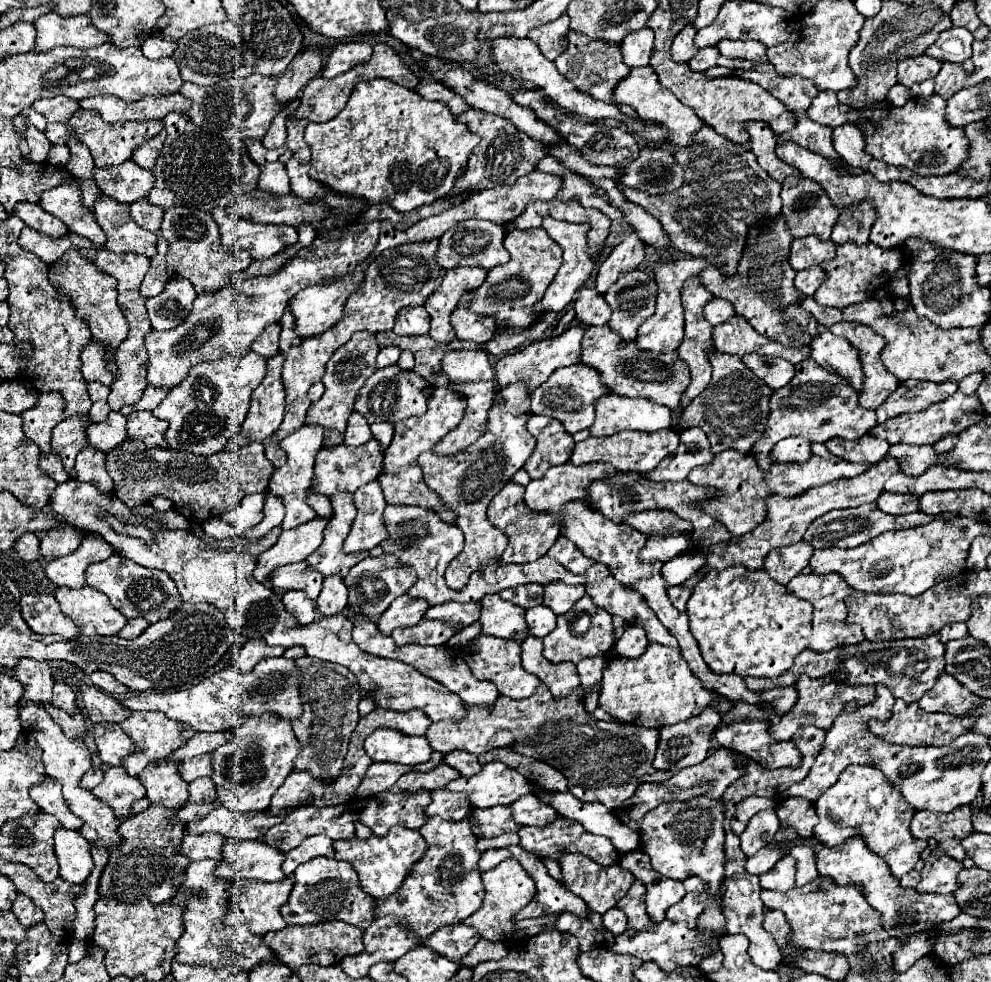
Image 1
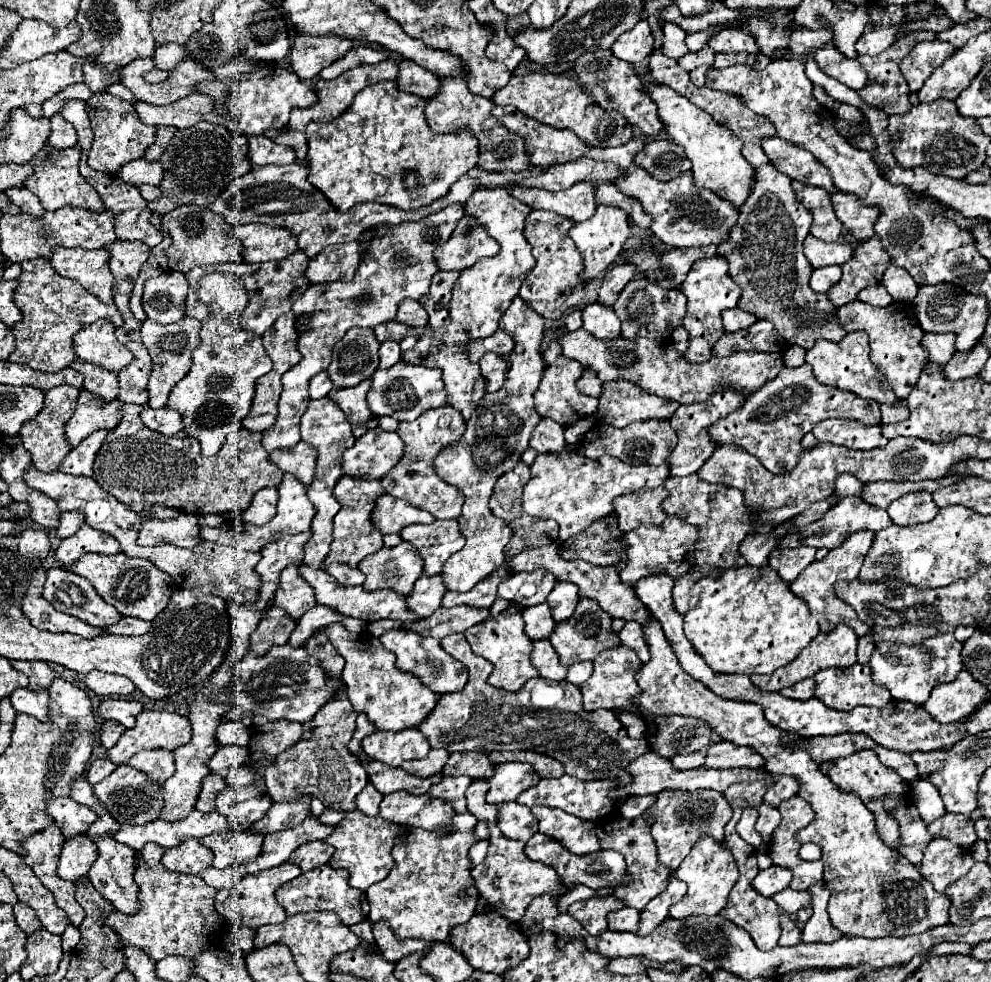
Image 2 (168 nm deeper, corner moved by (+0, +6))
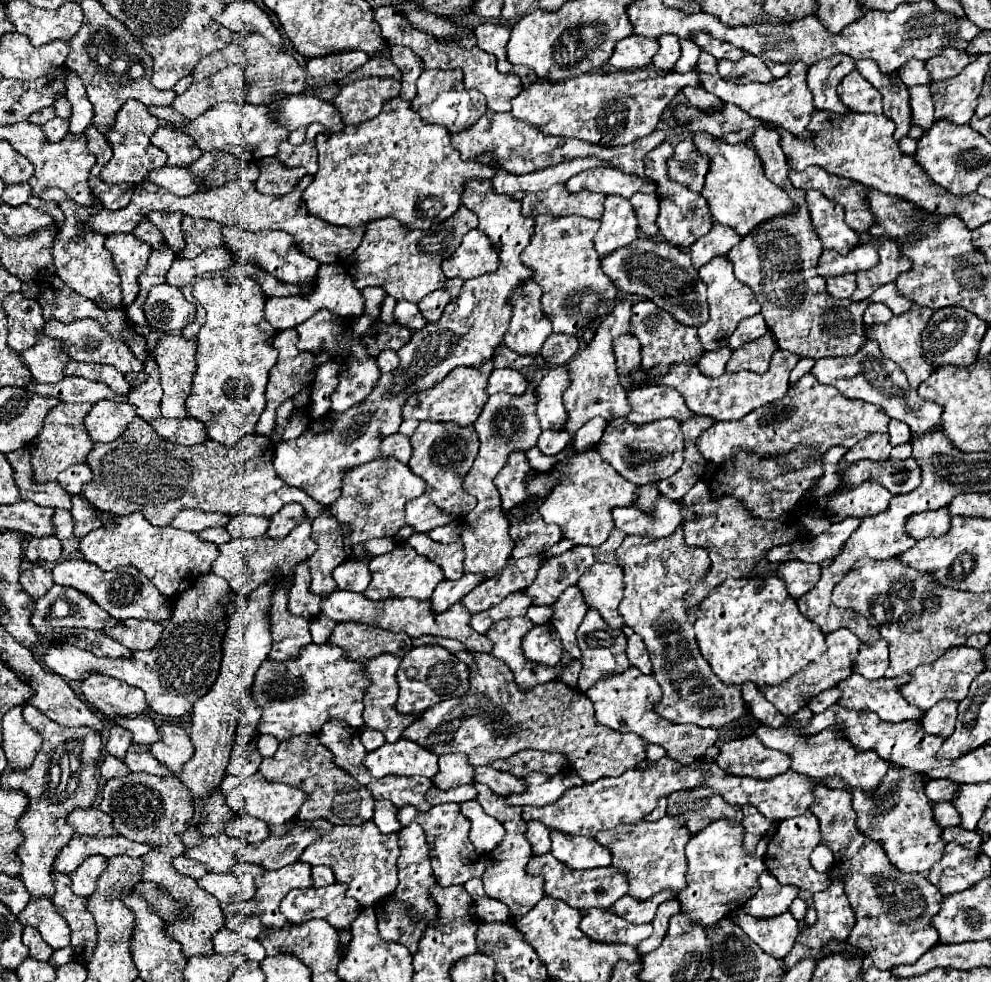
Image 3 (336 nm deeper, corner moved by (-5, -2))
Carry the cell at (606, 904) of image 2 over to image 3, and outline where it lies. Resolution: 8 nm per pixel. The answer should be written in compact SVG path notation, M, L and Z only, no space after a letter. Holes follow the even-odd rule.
M659 891L659 895L653 895L653 899L645 899L645 901L633 899L631 895L625 895L611 909L631 923L651 923L657 907L673 897L675 895L671 895L671 891Z

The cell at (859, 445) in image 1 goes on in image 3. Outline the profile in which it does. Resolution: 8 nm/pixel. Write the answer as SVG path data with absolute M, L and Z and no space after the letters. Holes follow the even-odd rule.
M869 435L867 439L863 439L861 443L857 443L855 447L851 447L845 457L839 461L839 471L845 471L851 463L863 461L863 459L871 459L871 461L885 461L891 453L891 445L889 445L889 437L887 435Z

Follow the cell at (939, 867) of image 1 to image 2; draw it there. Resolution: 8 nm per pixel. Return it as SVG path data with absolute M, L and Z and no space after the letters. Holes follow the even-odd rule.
M934 837L924 851L920 873L934 885L936 891L942 893L950 883L966 875L972 865L974 859L970 857L970 851L956 847L946 839Z

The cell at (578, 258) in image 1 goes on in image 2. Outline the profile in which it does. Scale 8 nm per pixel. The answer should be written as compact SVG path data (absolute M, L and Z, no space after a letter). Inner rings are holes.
M598 207L592 219L574 223L570 227L568 235L576 243L576 249L580 251L580 255L584 259L584 271L580 275L582 281L598 277L616 259L616 255L622 251L622 245L630 237L630 227L628 225L630 225L628 215L622 209L616 209L616 207Z

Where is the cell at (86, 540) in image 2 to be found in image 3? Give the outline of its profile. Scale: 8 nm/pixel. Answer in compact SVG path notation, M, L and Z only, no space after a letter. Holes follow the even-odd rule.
M141 513L115 517L113 529L95 529L81 539L79 551L89 563L95 563L101 571L113 571L117 567L137 567L153 585L165 595L175 597L183 593L199 575L211 571L211 563L217 559L219 549L213 543L201 541L197 533L181 531L175 527L155 527Z

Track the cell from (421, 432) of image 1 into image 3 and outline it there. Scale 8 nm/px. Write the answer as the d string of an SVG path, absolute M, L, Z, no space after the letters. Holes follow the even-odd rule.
M419 423L411 437L413 455L409 459L409 467L415 475L427 481L425 495L433 499L433 503L447 511L455 521L465 519L465 515L477 505L477 499L465 493L463 479L467 471L471 471L473 461L479 451L479 437L473 425L461 427L457 423Z

